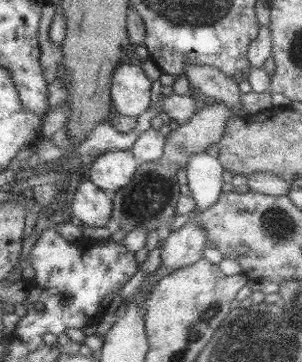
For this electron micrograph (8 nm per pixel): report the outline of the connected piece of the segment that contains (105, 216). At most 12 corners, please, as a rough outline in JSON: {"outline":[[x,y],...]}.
{"outline":[[85,177],[71,214],[90,227],[113,218],[112,196]]}

